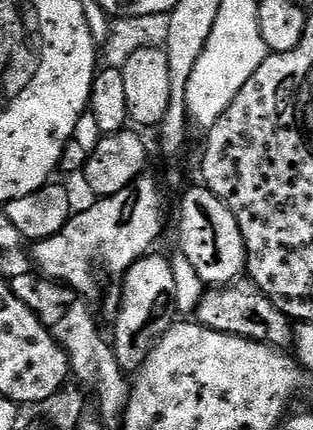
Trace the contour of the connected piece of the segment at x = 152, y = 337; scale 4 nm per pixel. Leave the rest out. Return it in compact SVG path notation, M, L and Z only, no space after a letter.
M151 253L136 260L126 274L121 276L122 300L118 303L118 312L114 315L114 339L112 346L116 361L126 373L137 372L148 357L148 353L160 341L162 334L173 327L176 319L174 294L174 265L169 258Z

